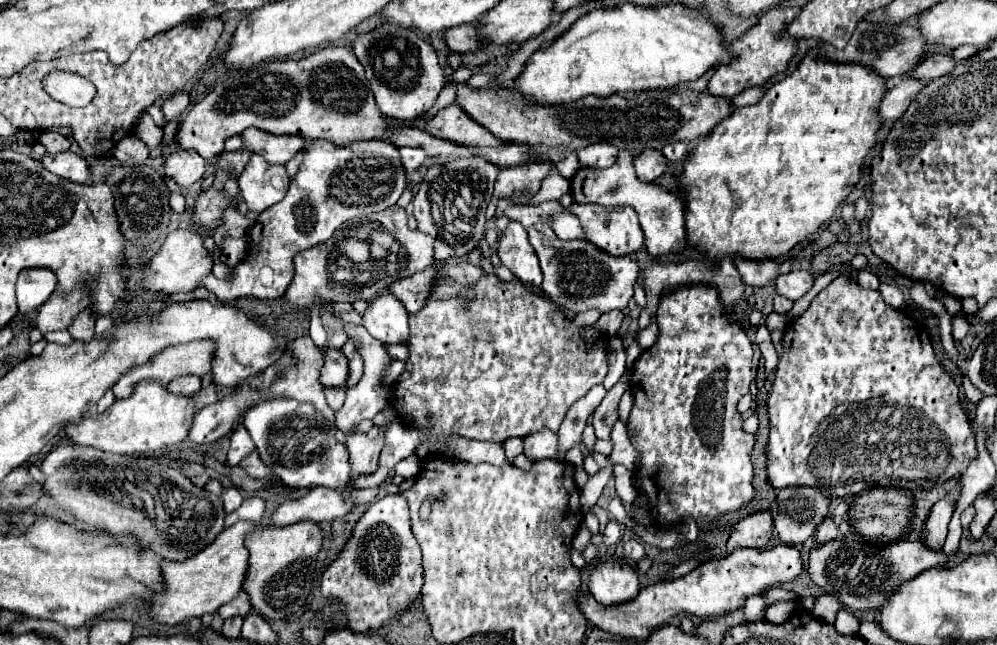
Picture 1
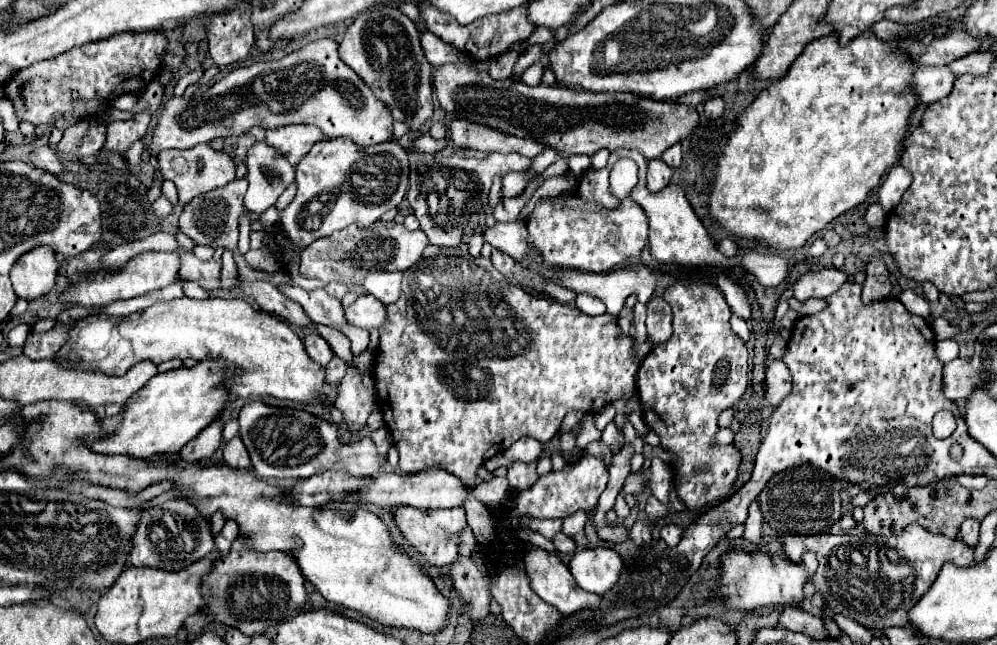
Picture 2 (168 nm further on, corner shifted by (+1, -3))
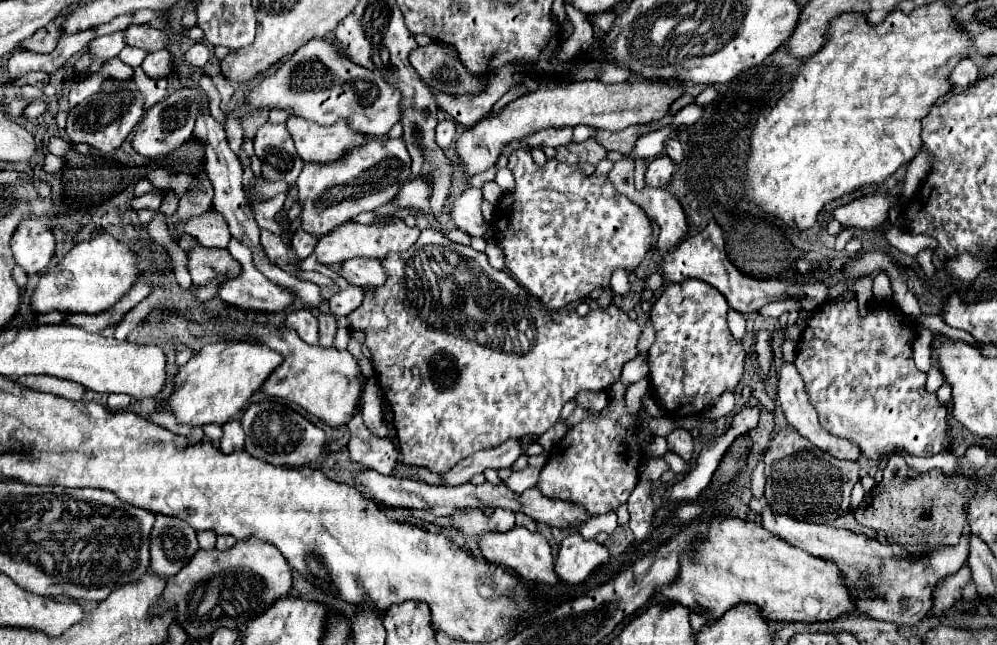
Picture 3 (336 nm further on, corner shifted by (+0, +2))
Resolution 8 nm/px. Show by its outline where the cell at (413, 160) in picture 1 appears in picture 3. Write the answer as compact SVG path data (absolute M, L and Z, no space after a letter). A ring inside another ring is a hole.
M443 120L437 124L437 144L441 148L449 148L457 138L457 126L453 120Z

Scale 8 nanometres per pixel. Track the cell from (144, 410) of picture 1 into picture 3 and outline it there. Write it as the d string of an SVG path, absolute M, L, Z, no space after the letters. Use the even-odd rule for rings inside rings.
M215 342L203 346L181 370L179 370L179 390L167 400L167 408L177 414L177 422L189 426L219 424L223 426L233 418L245 402L261 388L261 384L271 376L271 372L283 362L283 356L259 342Z

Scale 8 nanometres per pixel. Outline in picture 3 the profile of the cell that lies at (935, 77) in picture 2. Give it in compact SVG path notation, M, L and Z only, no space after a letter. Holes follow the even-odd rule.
M963 58L955 66L951 78L953 78L953 86L957 90L965 90L965 88L969 88L969 86L973 86L973 84L977 84L981 80L981 68L979 68L979 64L975 60Z

